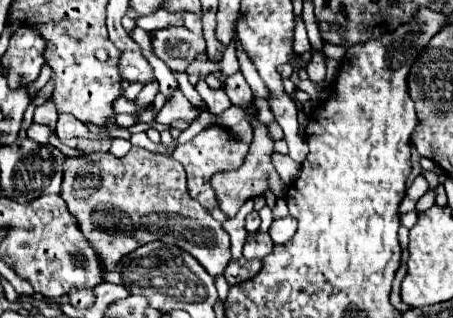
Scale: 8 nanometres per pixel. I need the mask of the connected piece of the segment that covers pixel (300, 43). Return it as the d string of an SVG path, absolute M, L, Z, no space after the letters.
M295 16L293 50L296 54L300 55L310 51L310 49L311 44L307 36L305 24L300 17Z

